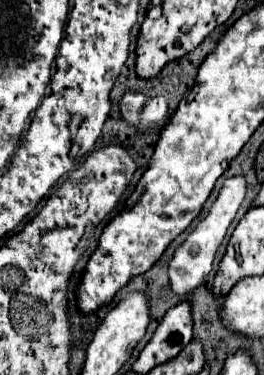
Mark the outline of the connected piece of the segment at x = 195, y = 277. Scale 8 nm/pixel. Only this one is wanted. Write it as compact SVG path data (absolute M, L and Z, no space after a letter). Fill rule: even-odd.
M232 177L232 179L226 179L224 181L224 187L218 195L218 199L214 201L214 205L210 207L208 215L196 225L194 231L190 231L190 235L186 237L186 241L176 247L174 251L174 257L170 259L168 263L168 279L170 279L170 289L180 295L180 297L186 297L188 293L192 293L198 285L204 283L204 279L208 277L210 269L212 269L212 261L214 261L214 255L226 235L226 229L230 227L238 207L242 205L244 201L244 195L246 195L246 181L244 177Z

